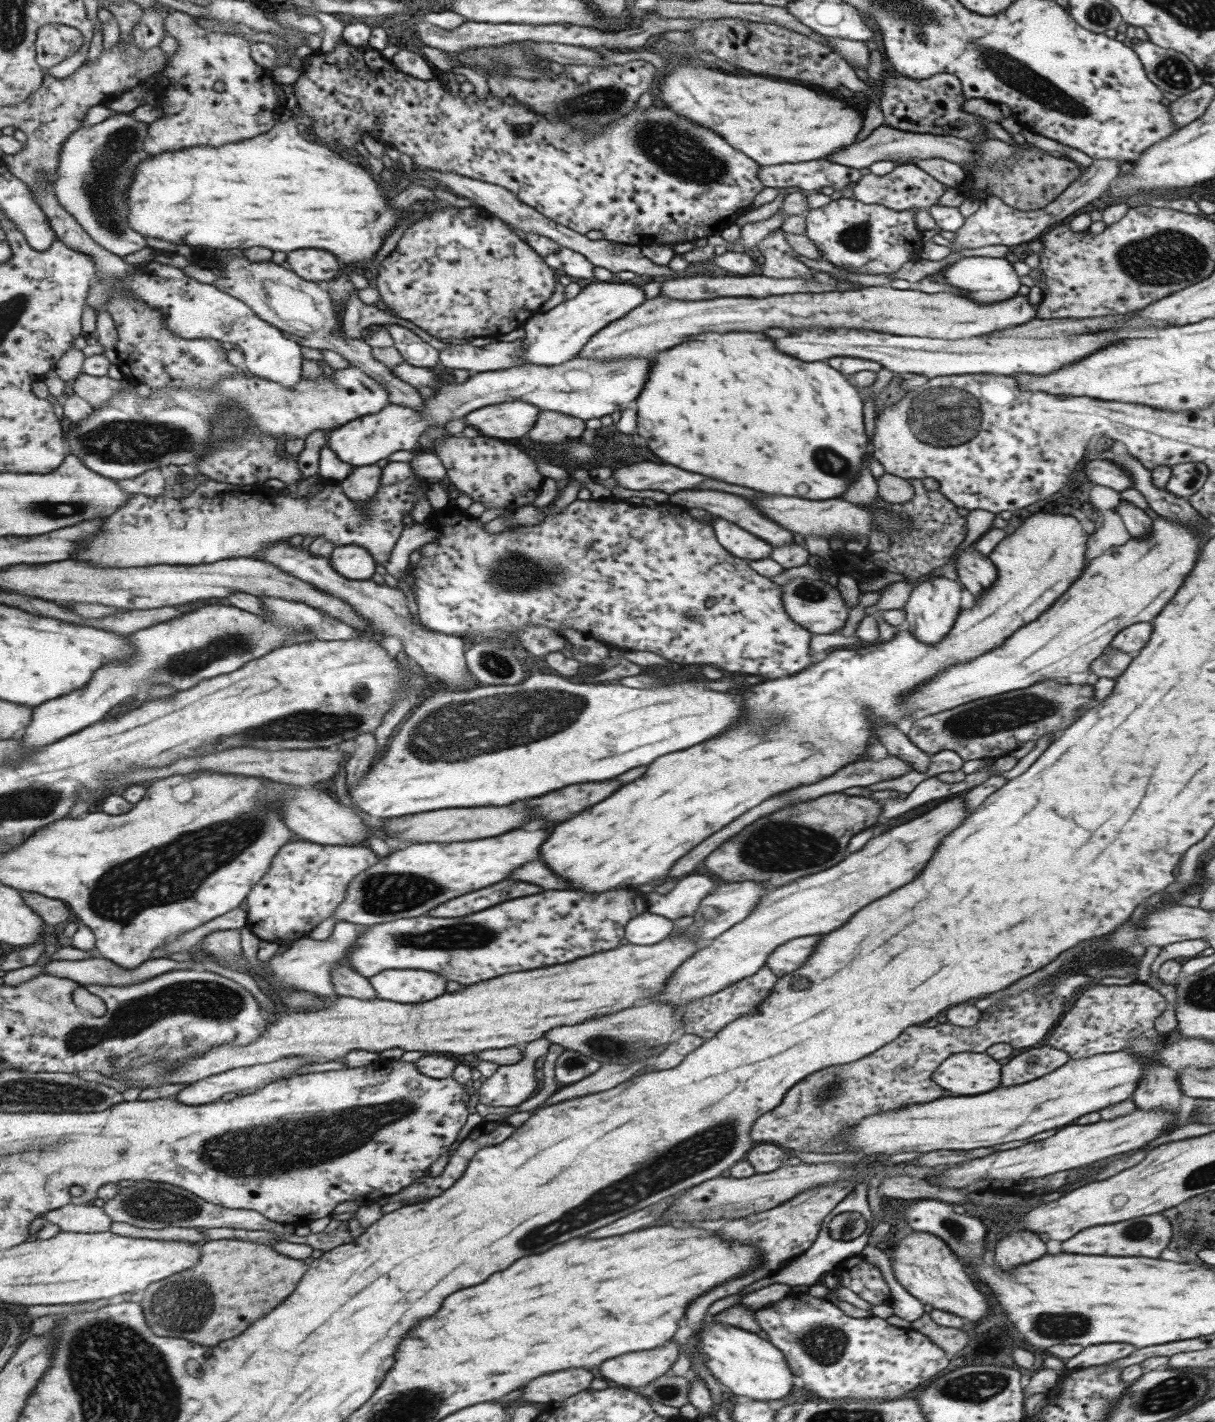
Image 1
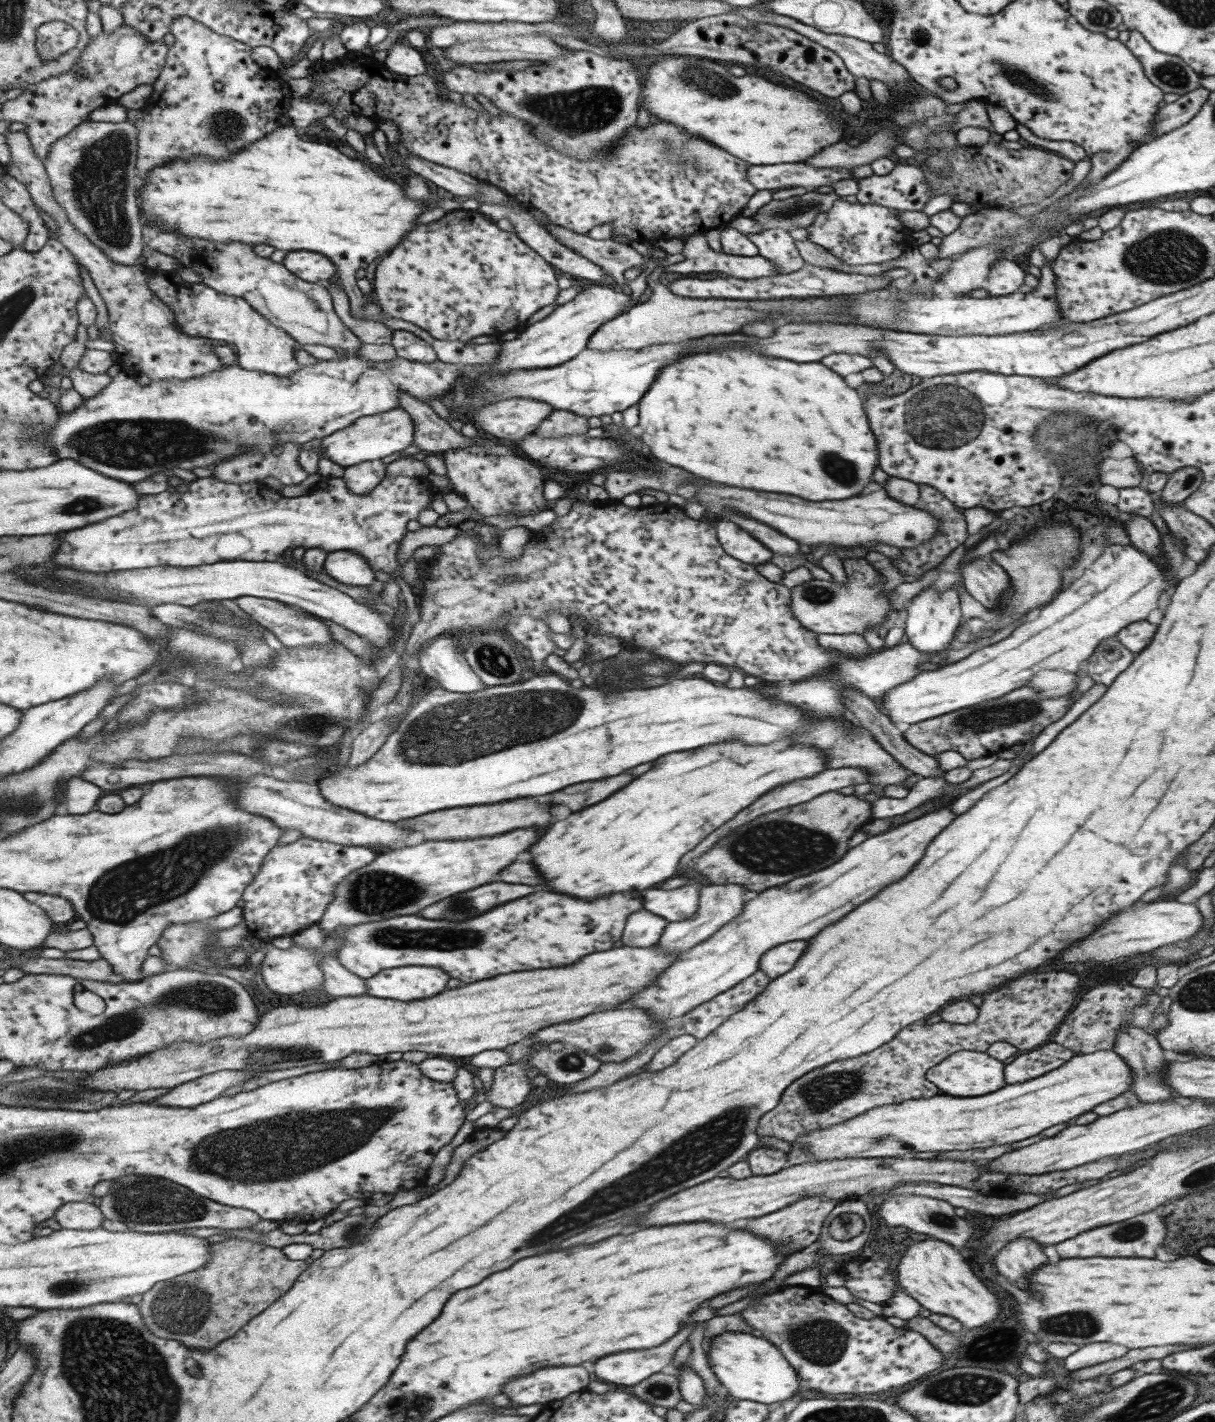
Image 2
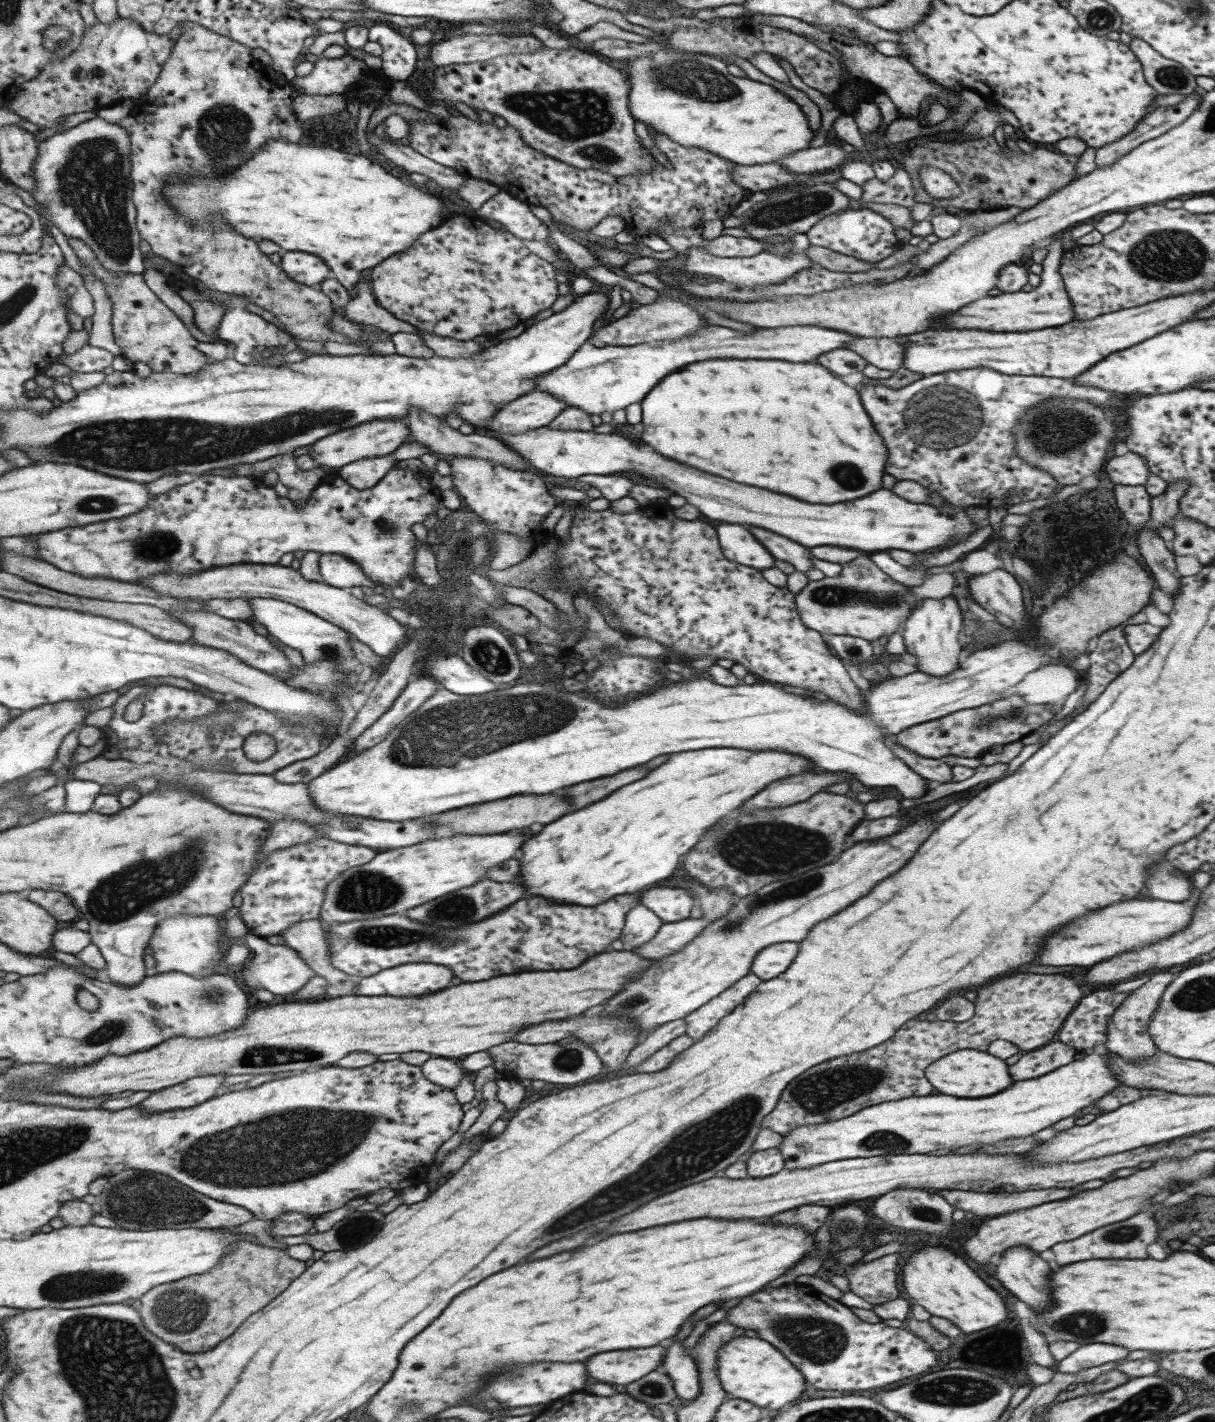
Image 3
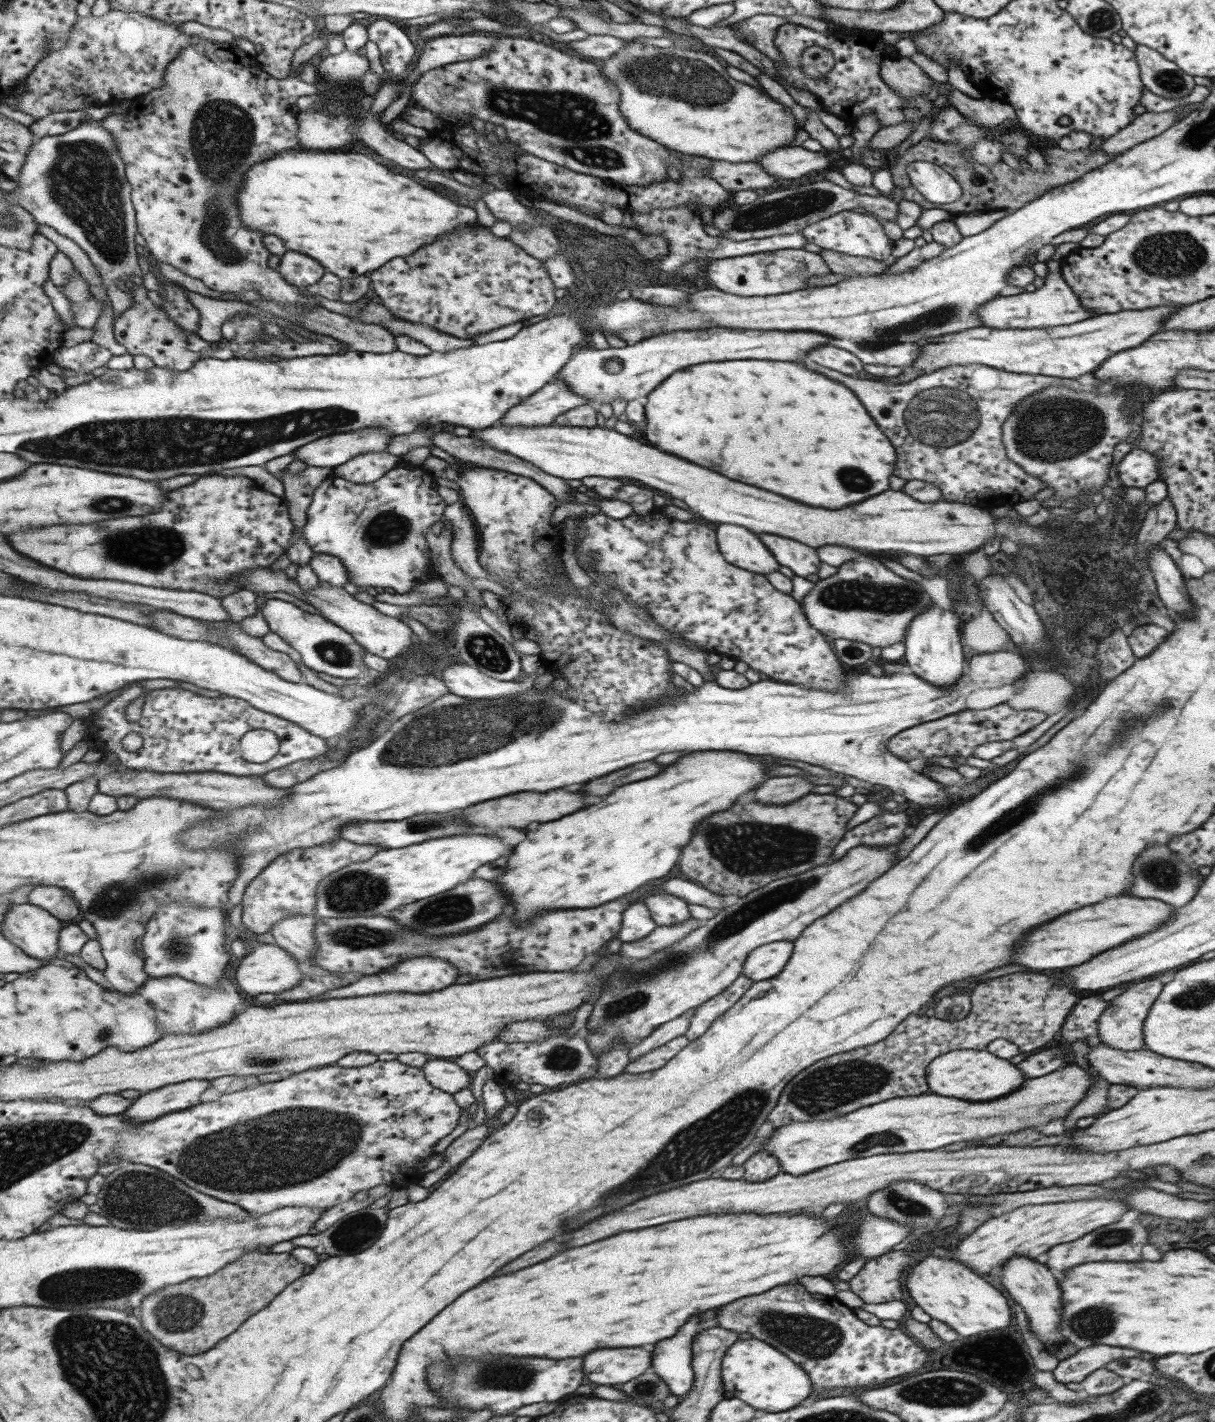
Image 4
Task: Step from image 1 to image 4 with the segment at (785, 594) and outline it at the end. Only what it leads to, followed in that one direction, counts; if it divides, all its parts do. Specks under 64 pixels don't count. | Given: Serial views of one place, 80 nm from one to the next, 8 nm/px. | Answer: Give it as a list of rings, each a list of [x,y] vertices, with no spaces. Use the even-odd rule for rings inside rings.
[[[869,554],[865,566],[851,559],[837,567],[833,575],[818,579],[800,600],[807,622],[825,638],[844,638],[885,648],[902,641],[909,621],[932,602],[920,583],[903,579]]]

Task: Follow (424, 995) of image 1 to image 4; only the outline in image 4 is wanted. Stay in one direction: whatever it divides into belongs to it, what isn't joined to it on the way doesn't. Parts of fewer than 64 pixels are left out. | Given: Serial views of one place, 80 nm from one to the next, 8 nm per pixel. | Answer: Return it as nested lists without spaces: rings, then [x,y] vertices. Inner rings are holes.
[[[415,958],[409,962],[399,964],[393,972],[381,972],[375,976],[365,976],[359,982],[339,988],[339,990],[331,990],[323,996],[323,1000],[329,998],[351,998],[351,996],[371,996],[371,994],[381,994],[381,992],[413,992],[413,994],[423,994],[423,992],[437,992],[449,984],[453,984],[453,980],[457,978],[457,970],[453,966],[449,966],[443,960],[437,958]]]

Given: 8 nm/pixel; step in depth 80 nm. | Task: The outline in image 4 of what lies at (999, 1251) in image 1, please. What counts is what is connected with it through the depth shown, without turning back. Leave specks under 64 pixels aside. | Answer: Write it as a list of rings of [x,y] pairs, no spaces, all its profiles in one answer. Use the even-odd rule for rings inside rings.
[[[1013,1256],[1001,1266],[999,1278],[1007,1294],[1015,1302],[1019,1302],[1019,1306],[1025,1310],[1031,1332],[1043,1342],[1045,1351],[1054,1354],[1054,1350],[1067,1341],[1059,1340],[1059,1334],[1057,1334],[1057,1322],[1061,1314],[1061,1298],[1059,1298],[1061,1292],[1051,1272],[1043,1264],[1037,1264],[1025,1256]]]

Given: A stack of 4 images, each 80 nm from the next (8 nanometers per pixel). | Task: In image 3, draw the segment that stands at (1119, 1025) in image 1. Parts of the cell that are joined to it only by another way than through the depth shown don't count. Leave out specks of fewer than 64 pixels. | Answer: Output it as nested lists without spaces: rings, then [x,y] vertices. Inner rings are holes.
[[[1097,989],[1081,997],[1065,1017],[1057,1040],[1077,1051],[1093,1048],[1106,1039],[1107,1021],[1128,993]]]

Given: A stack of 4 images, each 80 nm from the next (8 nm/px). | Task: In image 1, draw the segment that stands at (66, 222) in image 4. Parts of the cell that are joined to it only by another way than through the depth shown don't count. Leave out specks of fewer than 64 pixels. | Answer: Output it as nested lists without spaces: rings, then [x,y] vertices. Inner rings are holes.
[[[133,111],[119,113],[111,116],[105,122],[90,127],[82,126],[77,129],[67,139],[61,151],[57,172],[59,179],[56,183],[56,196],[60,204],[81,223],[81,226],[88,231],[95,242],[123,258],[148,247],[147,240],[129,226],[129,220],[127,220],[127,216],[129,216],[127,190],[133,182],[135,168],[141,162],[141,160],[137,160],[137,156],[142,156],[143,152],[146,152],[145,144],[149,131],[150,124],[135,120]]]

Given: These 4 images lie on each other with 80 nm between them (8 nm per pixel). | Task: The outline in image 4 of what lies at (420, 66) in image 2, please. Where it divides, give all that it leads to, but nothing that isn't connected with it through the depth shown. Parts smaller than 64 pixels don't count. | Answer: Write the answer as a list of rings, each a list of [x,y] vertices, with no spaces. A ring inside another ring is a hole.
[[[377,19],[368,26],[368,33],[370,40],[378,45],[387,76],[407,74],[409,64],[415,63],[419,53],[403,29],[386,19]]]

